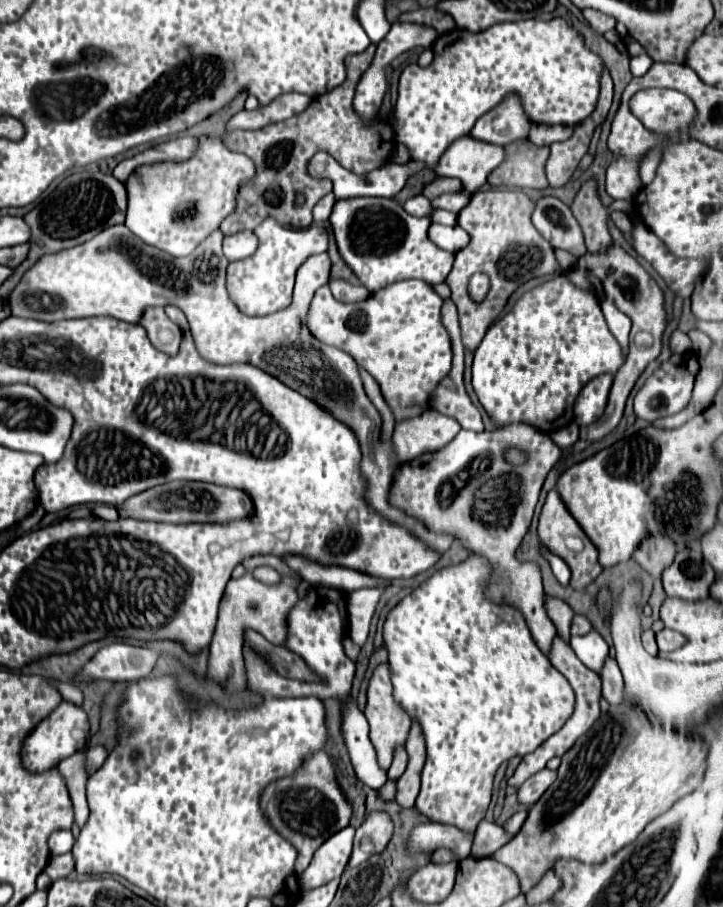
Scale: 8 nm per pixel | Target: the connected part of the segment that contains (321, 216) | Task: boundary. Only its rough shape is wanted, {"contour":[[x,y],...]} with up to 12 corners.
{"contour":[[333,193],[313,207],[313,221],[323,223],[335,205]]}

